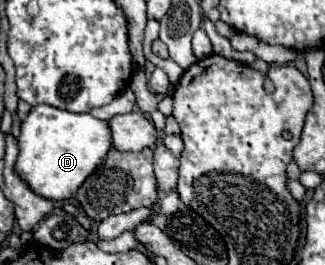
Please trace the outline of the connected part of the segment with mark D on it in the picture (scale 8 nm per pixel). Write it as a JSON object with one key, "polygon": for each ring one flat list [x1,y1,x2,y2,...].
{"polygon":[[48,104,34,106,20,128,20,156,16,172,28,182,28,186,48,200,68,200,76,194,80,184,104,162,112,146,112,132,106,120,92,114,76,114]]}

